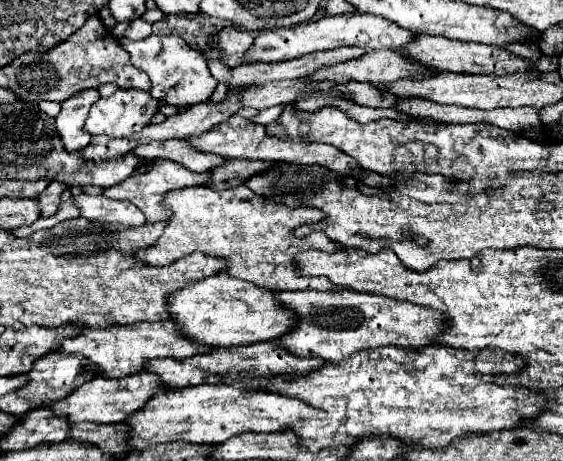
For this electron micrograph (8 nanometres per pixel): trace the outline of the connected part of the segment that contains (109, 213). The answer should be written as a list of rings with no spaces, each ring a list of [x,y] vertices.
[[[76,195],[74,205],[80,209],[80,217],[98,223],[120,223],[126,227],[140,227],[144,225],[144,213],[138,211],[128,201],[114,201],[108,197],[90,197],[90,195]]]

